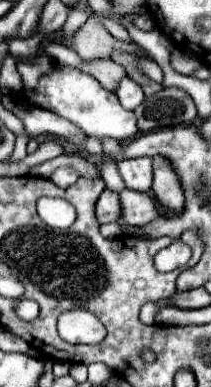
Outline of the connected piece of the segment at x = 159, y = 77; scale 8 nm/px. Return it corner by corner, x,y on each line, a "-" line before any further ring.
141,57
141,59
139,59
139,69
141,69
145,75
149,75
153,81
163,83
163,71
159,69
159,65
157,65
155,61

